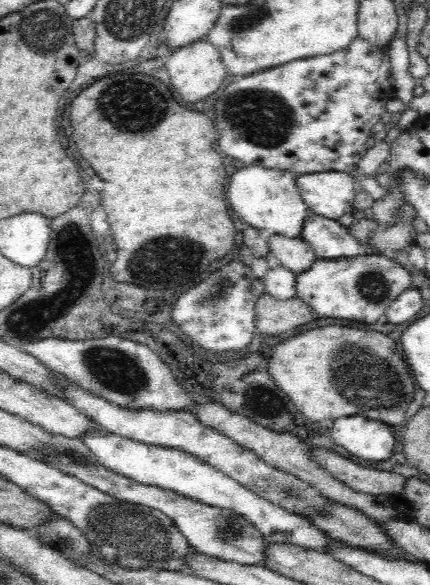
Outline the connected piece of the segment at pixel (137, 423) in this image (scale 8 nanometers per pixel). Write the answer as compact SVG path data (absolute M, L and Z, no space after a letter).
M51 372L51 382L63 392L61 398L67 404L71 404L75 410L79 410L91 422L99 424L107 434L113 433L149 445L174 447L181 451L188 451L197 459L212 465L231 479L248 487L259 497L271 501L275 506L279 506L291 514L300 515L304 518L311 517L314 512L319 512L330 505L329 500L309 486L307 482L301 481L299 478L275 468L275 466L267 465L250 449L235 443L215 429L204 426L189 412L173 411L172 409L155 411L154 409L135 409L134 407L125 409L102 397L91 395L78 383L69 381L62 373Z

